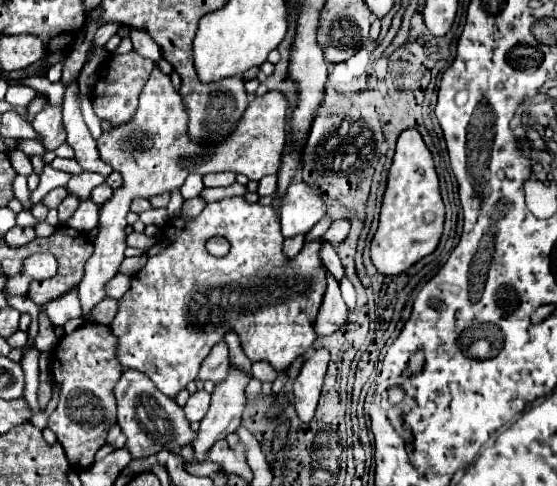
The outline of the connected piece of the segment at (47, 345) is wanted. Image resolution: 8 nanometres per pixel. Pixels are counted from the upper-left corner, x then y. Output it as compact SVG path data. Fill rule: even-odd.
M45 305L39 311L39 335L35 339L35 347L39 351L51 351L57 345L57 337L53 333L53 325L49 325L49 317L45 317Z

